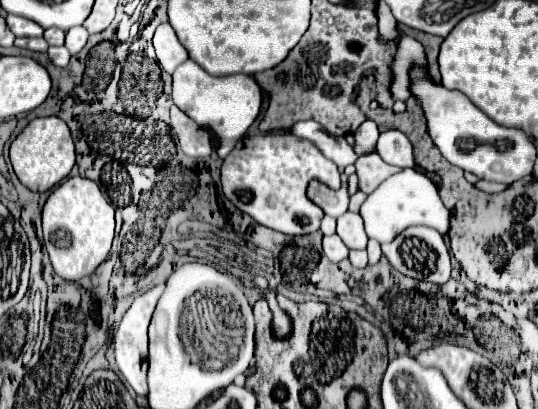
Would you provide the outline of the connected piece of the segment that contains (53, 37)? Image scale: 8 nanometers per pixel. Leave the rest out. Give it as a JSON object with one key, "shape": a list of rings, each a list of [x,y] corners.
{"shape":[[[48,28],[44,30],[44,38],[50,46],[62,46],[64,44],[64,32],[60,28]]]}

